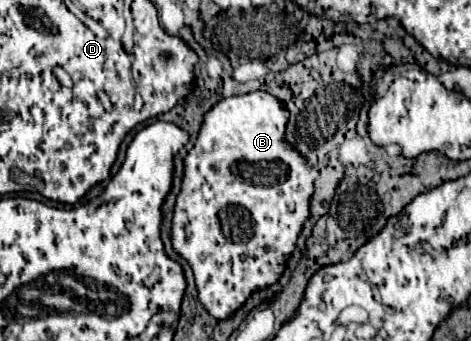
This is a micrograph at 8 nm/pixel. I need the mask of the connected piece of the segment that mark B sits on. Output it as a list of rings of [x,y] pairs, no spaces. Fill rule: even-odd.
[[[266,91],[222,99],[204,113],[198,139],[184,157],[182,187],[176,195],[170,239],[174,251],[192,267],[198,301],[216,319],[230,317],[252,291],[278,281],[286,259],[294,251],[296,237],[310,215],[314,177],[308,161],[286,145],[286,121],[288,111]]]

